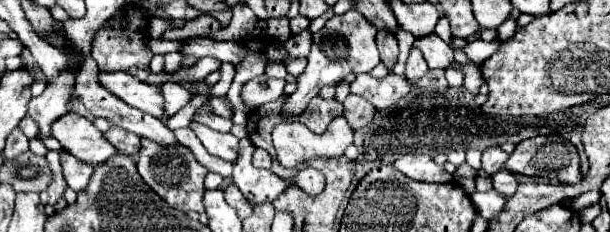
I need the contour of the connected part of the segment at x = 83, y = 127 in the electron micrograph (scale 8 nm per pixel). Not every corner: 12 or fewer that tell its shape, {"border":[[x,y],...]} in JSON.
{"border":[[67,112],[51,126],[69,154],[93,166],[117,148],[93,122]]}

